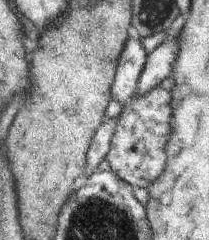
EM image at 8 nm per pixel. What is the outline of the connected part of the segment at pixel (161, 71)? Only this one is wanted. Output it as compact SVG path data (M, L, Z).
M168 39L151 53L147 53L145 67L137 82L135 97L141 97L153 88L161 85L163 80L172 76L177 52L178 40Z

